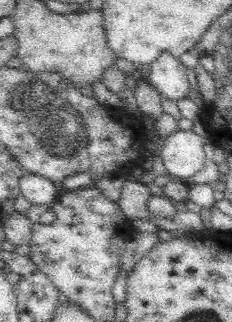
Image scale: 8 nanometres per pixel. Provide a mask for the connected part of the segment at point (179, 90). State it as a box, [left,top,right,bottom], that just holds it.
[148,51,189,101]

